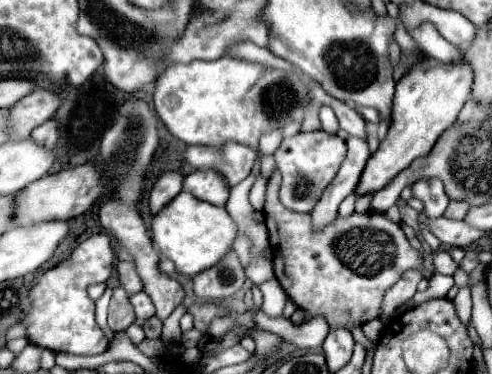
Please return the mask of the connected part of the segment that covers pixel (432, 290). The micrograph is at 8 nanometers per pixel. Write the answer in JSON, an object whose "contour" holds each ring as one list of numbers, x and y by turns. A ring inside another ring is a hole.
{"contour":[[435,273,431,279,429,279,429,287,427,291,423,293,417,293,411,300,411,305,404,304,400,308,400,311,408,310,408,308,417,306,427,299,437,299,437,297,445,297,447,291,453,287,453,277,447,277,447,275,441,275,441,273]]}

